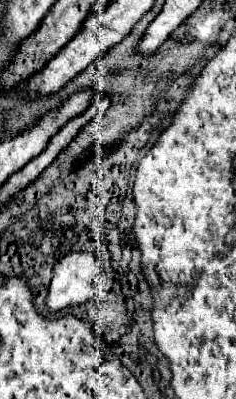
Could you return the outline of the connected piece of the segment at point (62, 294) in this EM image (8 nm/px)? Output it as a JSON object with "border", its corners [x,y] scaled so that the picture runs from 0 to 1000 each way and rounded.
{"border":[[[292,634],[242,654],[191,764],[216,784],[394,749],[394,709],[419,689],[419,654],[386,634]]]}

